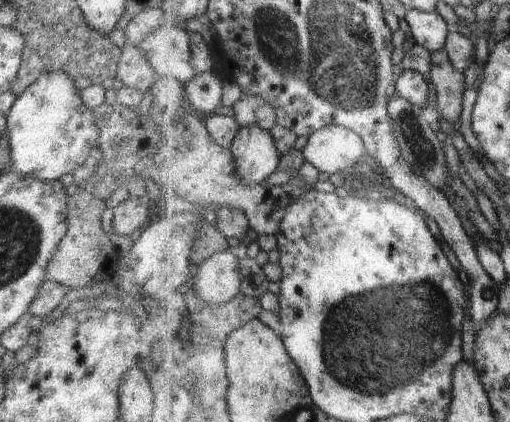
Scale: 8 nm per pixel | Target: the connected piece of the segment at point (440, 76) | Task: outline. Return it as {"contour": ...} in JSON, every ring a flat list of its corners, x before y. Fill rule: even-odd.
{"contour":[[443,49,433,54,431,79,439,95,437,105,441,118,454,124,465,113,466,76,453,66,448,52]]}

